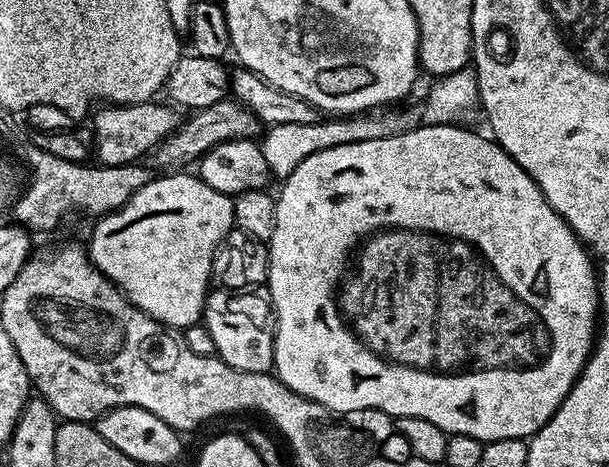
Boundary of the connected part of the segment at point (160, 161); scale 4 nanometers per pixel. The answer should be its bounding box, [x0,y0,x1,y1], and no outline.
[150,96,262,172]

